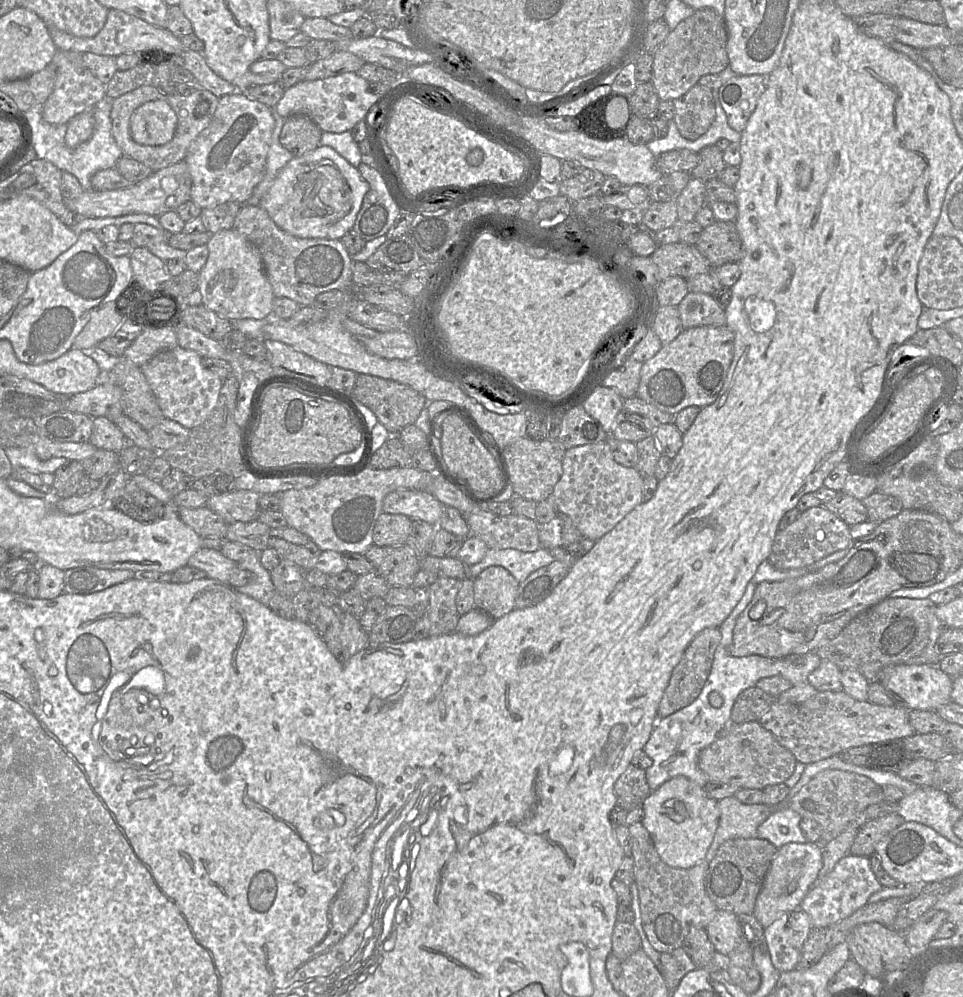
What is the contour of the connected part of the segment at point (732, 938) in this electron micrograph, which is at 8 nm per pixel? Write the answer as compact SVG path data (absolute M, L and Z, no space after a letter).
M717 910L706 927L707 935L715 951L730 955L742 940L737 915L725 910Z

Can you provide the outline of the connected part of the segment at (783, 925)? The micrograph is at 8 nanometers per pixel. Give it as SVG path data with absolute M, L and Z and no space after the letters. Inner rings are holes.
M801 909L782 914L764 928L764 940L772 964L779 972L796 968L802 947L812 930L810 918Z

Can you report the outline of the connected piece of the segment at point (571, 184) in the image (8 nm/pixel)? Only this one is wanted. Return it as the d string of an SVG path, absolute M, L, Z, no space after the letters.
M585 168L571 178L564 178L560 183L560 195L577 201L594 194L599 194L606 176L598 170Z

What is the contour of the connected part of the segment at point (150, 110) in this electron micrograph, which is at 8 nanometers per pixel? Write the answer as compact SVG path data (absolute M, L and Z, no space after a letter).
M148 101L134 111L130 134L140 145L162 146L174 137L177 120L176 113L166 101Z

